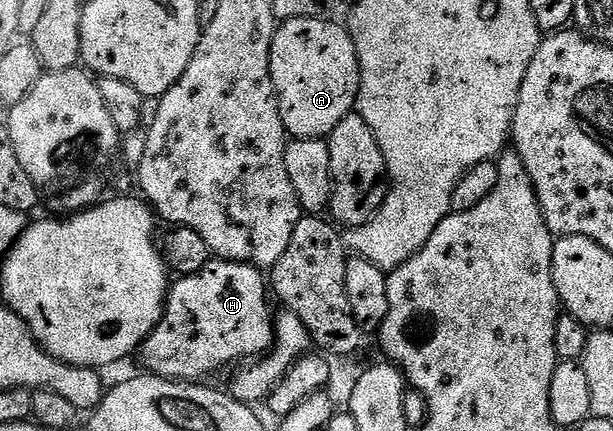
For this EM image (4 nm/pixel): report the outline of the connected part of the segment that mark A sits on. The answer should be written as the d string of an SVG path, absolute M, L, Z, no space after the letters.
M313 16L282 21L271 43L271 81L275 83L275 99L279 102L283 127L292 137L317 140L330 136L341 118L356 111L359 99L359 59L346 27L342 23L334 24L331 18Z

